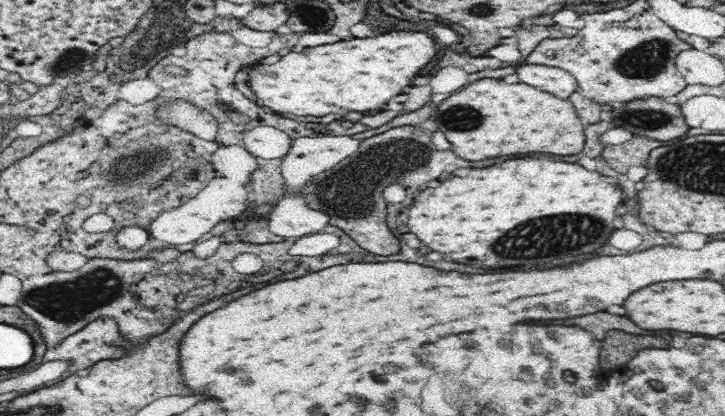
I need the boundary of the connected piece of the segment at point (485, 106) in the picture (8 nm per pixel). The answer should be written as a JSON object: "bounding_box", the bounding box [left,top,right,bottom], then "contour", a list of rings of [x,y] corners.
{"bounding_box":[432,78,584,160],"contour":[[[482,78],[452,93],[437,108],[432,114],[436,128],[450,140],[452,150],[466,160],[530,152],[572,156],[584,146],[584,125],[578,114],[574,114],[572,102],[528,84],[506,84],[504,80]]]}

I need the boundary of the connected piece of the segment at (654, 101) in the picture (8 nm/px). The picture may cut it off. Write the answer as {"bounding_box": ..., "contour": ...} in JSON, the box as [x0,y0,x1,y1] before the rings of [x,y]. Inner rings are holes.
{"bounding_box":[610,96,689,142],"contour":[[[657,96],[612,103],[610,116],[614,127],[633,132],[636,137],[646,136],[665,142],[685,137],[689,128],[680,106]]]}

